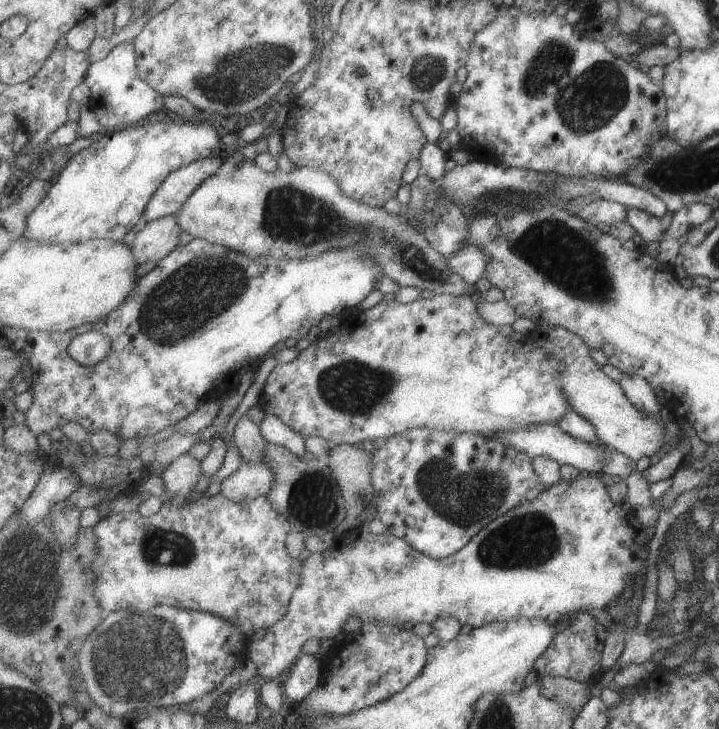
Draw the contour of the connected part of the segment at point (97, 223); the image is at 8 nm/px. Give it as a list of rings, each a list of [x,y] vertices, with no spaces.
[[[188,121],[184,124],[154,123],[141,127],[125,127],[106,131],[90,147],[74,155],[71,163],[59,175],[59,181],[51,188],[49,196],[29,216],[25,236],[43,243],[81,243],[92,239],[123,241],[145,217],[154,193],[168,180],[170,174],[189,164],[220,153],[220,132],[212,124]]]

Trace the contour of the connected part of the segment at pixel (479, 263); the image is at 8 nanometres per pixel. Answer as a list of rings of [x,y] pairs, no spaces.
[[[464,245],[458,252],[447,256],[452,272],[460,273],[471,285],[477,285],[487,273],[487,252],[474,245]]]

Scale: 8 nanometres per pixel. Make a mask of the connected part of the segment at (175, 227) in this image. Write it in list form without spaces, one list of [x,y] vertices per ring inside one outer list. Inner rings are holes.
[[[170,215],[148,222],[148,224],[136,234],[133,248],[140,264],[149,260],[160,262],[182,244],[181,220],[178,215]]]

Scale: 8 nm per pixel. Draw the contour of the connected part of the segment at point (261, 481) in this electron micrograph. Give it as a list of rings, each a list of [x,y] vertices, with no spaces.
[[[243,460],[235,473],[222,480],[222,494],[237,503],[268,497],[275,480],[275,472],[267,462],[248,463]]]

